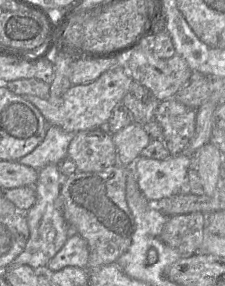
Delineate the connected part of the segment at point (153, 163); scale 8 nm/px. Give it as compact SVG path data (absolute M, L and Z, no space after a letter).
M186 153L165 160L139 157L133 164L140 191L150 202L158 202L186 190L193 158Z

